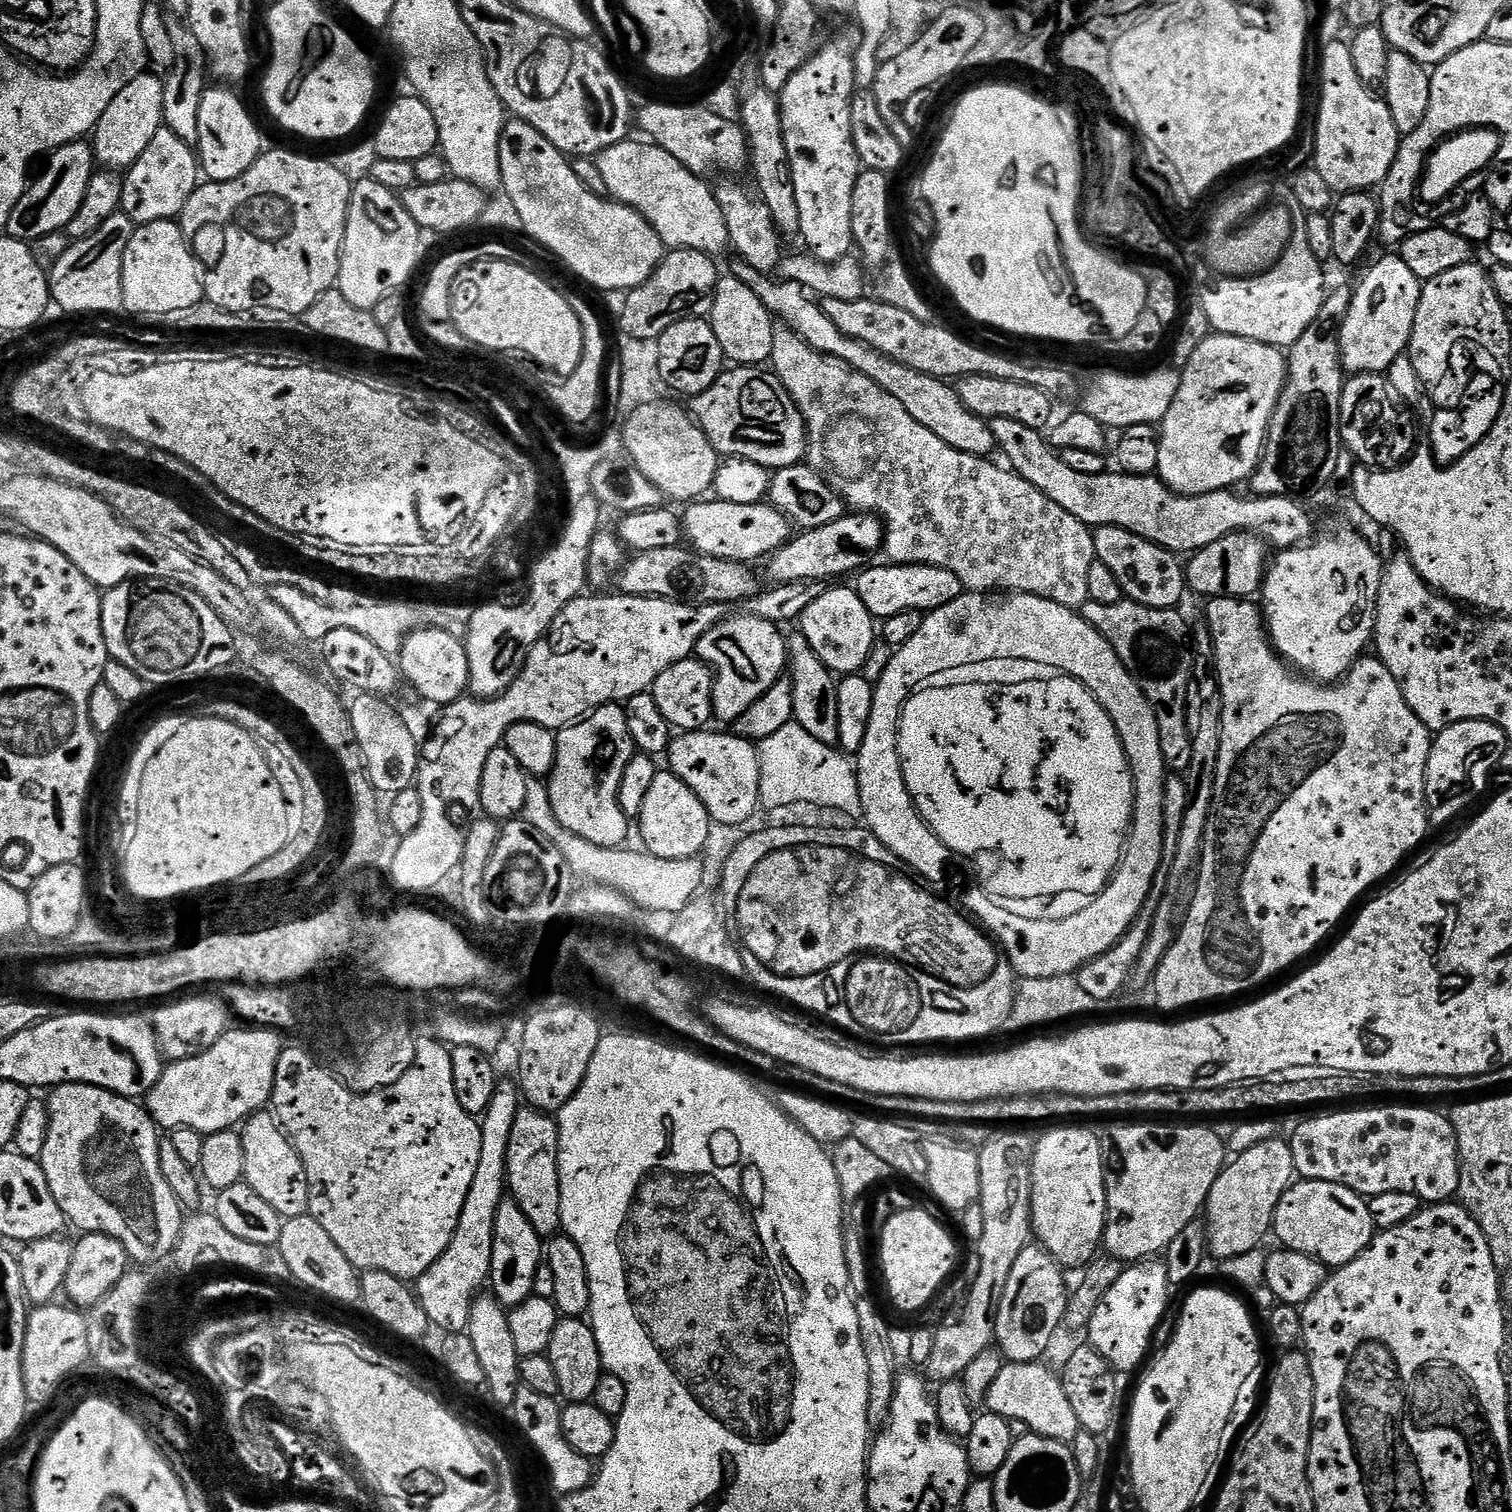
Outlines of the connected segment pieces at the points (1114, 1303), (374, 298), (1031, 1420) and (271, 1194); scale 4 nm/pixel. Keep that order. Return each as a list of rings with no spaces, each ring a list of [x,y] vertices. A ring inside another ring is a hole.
[[[1149,1258],[1129,1263],[1118,1282],[1102,1294],[1102,1302],[1098,1302],[1098,1310],[1094,1310],[1094,1318],[1090,1318],[1086,1329],[1087,1343],[1117,1373],[1132,1372],[1140,1363],[1145,1363],[1144,1355],[1152,1344],[1152,1335],[1168,1308],[1168,1291],[1170,1285],[1163,1263]]]
[[[371,178],[357,179],[352,185],[344,250],[340,254],[340,273],[336,279],[346,302],[371,310],[390,293],[400,292],[420,260],[420,236],[422,229],[410,218],[397,193],[378,186]]]
[[[1044,1362],[1005,1363],[989,1388],[986,1408],[989,1413],[996,1413],[1004,1420],[1025,1424],[1029,1433],[1071,1442],[1081,1430],[1078,1414],[1074,1414],[1070,1398],[1066,1398],[1063,1379],[1057,1373],[1055,1376],[1046,1365]]]
[[[271,1111],[256,1112],[239,1129],[244,1155],[243,1183],[249,1184],[254,1194],[270,1202],[284,1220],[298,1218],[308,1210],[308,1179],[302,1158]]]

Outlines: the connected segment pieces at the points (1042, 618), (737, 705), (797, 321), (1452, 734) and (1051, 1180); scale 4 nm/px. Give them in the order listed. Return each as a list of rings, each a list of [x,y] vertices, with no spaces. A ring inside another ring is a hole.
[[[965,591],[965,593],[964,593],[964,595],[962,595],[962,596],[959,596],[959,597],[958,597],[958,598],[954,598],[954,602],[946,602],[946,606],[942,606],[942,607],[941,607],[941,608],[936,608],[936,609],[934,609],[934,610],[933,610],[933,612],[930,612],[930,613],[927,613],[927,615],[925,615],[925,618],[924,618],[924,621],[923,621],[923,622],[922,622],[922,627],[920,627],[920,628],[919,628],[919,629],[918,629],[918,634],[914,634],[914,638],[910,638],[910,642],[906,642],[906,643],[905,643],[905,644],[903,644],[903,645],[902,645],[902,647],[901,647],[901,648],[897,648],[897,649],[895,649],[895,651],[893,651],[893,652],[892,652],[892,653],[891,653],[891,655],[892,655],[892,661],[890,661],[890,662],[889,662],[889,664],[888,664],[888,668],[884,668],[884,669],[882,669],[882,670],[881,670],[881,672],[880,672],[880,677],[878,677],[878,678],[877,678],[877,677],[875,677],[875,680],[874,680],[874,687],[873,687],[873,690],[872,690],[872,709],[871,709],[871,710],[870,710],[870,722],[866,722],[866,738],[862,738],[862,746],[861,746],[861,747],[860,747],[860,748],[857,748],[857,749],[856,749],[856,751],[855,751],[855,753],[854,753],[854,767],[855,767],[855,770],[856,770],[856,777],[857,777],[857,778],[858,778],[858,794],[859,794],[859,795],[860,795],[860,801],[861,801],[861,802],[862,802],[862,820],[863,820],[863,823],[864,823],[864,824],[865,824],[865,825],[866,825],[866,827],[867,827],[867,829],[868,829],[868,831],[869,831],[869,832],[873,832],[873,833],[874,833],[874,834],[875,834],[875,836],[877,836],[877,837],[878,837],[878,838],[879,838],[879,839],[880,839],[880,840],[881,840],[881,841],[882,841],[882,842],[883,842],[883,843],[884,843],[884,845],[885,845],[885,846],[886,846],[886,847],[887,847],[887,848],[888,848],[888,849],[890,849],[890,851],[892,851],[892,854],[893,854],[893,857],[895,857],[895,859],[896,859],[896,860],[897,860],[897,861],[898,861],[898,860],[899,860],[899,859],[900,859],[900,860],[901,860],[901,862],[902,862],[902,863],[904,863],[904,864],[909,864],[909,866],[910,866],[910,867],[912,867],[912,868],[913,868],[913,870],[912,870],[912,869],[911,869],[911,871],[912,871],[912,872],[913,872],[913,873],[916,873],[916,872],[921,872],[921,874],[922,874],[922,875],[924,875],[924,876],[925,876],[925,878],[926,878],[926,879],[928,879],[928,880],[932,880],[932,879],[934,879],[934,878],[935,878],[935,876],[938,876],[938,877],[940,877],[940,878],[944,878],[944,877],[946,877],[946,876],[947,876],[947,875],[948,875],[948,874],[949,874],[949,872],[950,872],[950,870],[951,870],[951,869],[952,869],[952,868],[953,868],[953,867],[954,867],[954,866],[955,866],[955,864],[956,864],[956,862],[955,862],[955,860],[954,860],[954,859],[953,859],[953,858],[952,858],[952,857],[950,857],[950,856],[944,856],[944,848],[943,848],[943,846],[942,846],[942,845],[940,845],[940,840],[941,840],[941,842],[942,842],[942,843],[944,843],[944,844],[945,844],[945,846],[946,846],[946,847],[948,847],[948,848],[949,848],[949,850],[950,850],[950,851],[952,851],[952,852],[957,852],[957,854],[958,854],[958,855],[960,855],[960,856],[965,856],[965,858],[966,858],[966,859],[968,859],[968,860],[972,860],[972,862],[973,862],[973,864],[974,864],[974,868],[975,868],[975,870],[976,870],[976,874],[974,874],[974,875],[972,875],[972,876],[971,876],[971,878],[970,878],[970,880],[969,880],[969,881],[968,881],[968,882],[967,882],[967,884],[966,884],[966,886],[967,886],[967,888],[966,888],[966,892],[965,892],[965,894],[964,894],[964,905],[962,905],[962,906],[963,906],[963,909],[964,909],[964,910],[965,910],[965,911],[966,911],[966,912],[967,912],[967,913],[970,913],[970,914],[971,914],[971,915],[972,915],[972,916],[973,916],[973,917],[974,917],[974,918],[975,918],[975,919],[977,919],[977,921],[978,921],[978,922],[979,922],[979,923],[980,923],[980,924],[981,924],[981,925],[982,925],[982,926],[983,926],[983,927],[984,927],[984,928],[985,928],[985,929],[987,929],[987,931],[988,931],[988,932],[989,932],[989,933],[991,933],[991,935],[992,935],[992,936],[993,936],[993,937],[995,937],[995,939],[996,939],[996,940],[997,940],[997,941],[998,941],[998,944],[999,944],[999,947],[1000,947],[1000,948],[1001,948],[1001,949],[1002,949],[1002,952],[1003,952],[1003,955],[1005,955],[1005,956],[1007,956],[1007,958],[1008,958],[1008,960],[1009,960],[1009,961],[1010,961],[1010,963],[1011,963],[1011,964],[1012,964],[1012,968],[1013,968],[1013,970],[1015,970],[1015,972],[1016,972],[1016,974],[1017,974],[1017,977],[1020,977],[1020,978],[1023,978],[1023,979],[1053,979],[1053,978],[1055,978],[1055,976],[1072,976],[1072,975],[1073,975],[1073,974],[1074,974],[1074,973],[1075,973],[1075,972],[1076,972],[1076,971],[1078,971],[1078,970],[1079,970],[1079,968],[1081,968],[1081,967],[1082,967],[1082,965],[1083,965],[1083,964],[1085,964],[1085,963],[1086,963],[1086,962],[1090,962],[1090,961],[1091,961],[1091,960],[1093,960],[1093,959],[1094,959],[1094,958],[1098,958],[1098,957],[1099,957],[1099,956],[1101,956],[1101,955],[1102,955],[1102,954],[1106,954],[1106,953],[1107,953],[1107,952],[1109,952],[1109,951],[1110,951],[1110,950],[1111,950],[1111,948],[1113,948],[1113,947],[1114,947],[1114,945],[1116,945],[1116,944],[1118,944],[1118,943],[1119,943],[1119,942],[1120,942],[1120,940],[1121,940],[1121,938],[1122,938],[1122,937],[1124,937],[1124,936],[1125,936],[1125,934],[1127,934],[1127,932],[1128,932],[1128,930],[1129,930],[1129,928],[1131,928],[1131,927],[1133,927],[1133,925],[1135,925],[1135,924],[1136,924],[1136,923],[1137,923],[1137,921],[1136,921],[1136,915],[1138,915],[1138,914],[1139,914],[1139,912],[1140,912],[1140,911],[1142,911],[1142,910],[1143,910],[1143,908],[1144,908],[1144,903],[1146,903],[1146,902],[1147,902],[1147,900],[1148,900],[1148,895],[1150,895],[1150,894],[1151,894],[1151,892],[1152,892],[1152,883],[1154,883],[1154,882],[1155,882],[1155,880],[1158,880],[1158,877],[1159,877],[1159,876],[1160,876],[1160,860],[1161,860],[1161,858],[1163,858],[1163,856],[1164,856],[1164,781],[1165,781],[1165,779],[1166,779],[1166,769],[1165,769],[1165,766],[1164,766],[1164,759],[1163,759],[1163,758],[1162,758],[1162,742],[1161,742],[1161,741],[1160,741],[1160,739],[1159,739],[1159,738],[1158,738],[1158,718],[1154,718],[1154,706],[1150,706],[1150,702],[1149,702],[1149,701],[1148,701],[1148,699],[1147,699],[1147,698],[1146,698],[1146,694],[1145,694],[1145,693],[1144,693],[1144,692],[1143,692],[1143,690],[1142,690],[1142,689],[1140,689],[1140,687],[1139,687],[1139,686],[1138,686],[1138,682],[1137,682],[1137,681],[1136,681],[1136,679],[1134,679],[1134,677],[1132,677],[1132,672],[1131,672],[1131,670],[1130,670],[1130,669],[1128,669],[1128,668],[1127,668],[1127,666],[1126,666],[1126,665],[1124,665],[1124,663],[1123,663],[1123,662],[1121,662],[1121,660],[1120,660],[1120,659],[1119,659],[1119,658],[1118,658],[1118,654],[1117,654],[1117,653],[1116,653],[1116,651],[1115,651],[1115,650],[1114,650],[1114,646],[1110,646],[1110,642],[1106,642],[1106,638],[1105,638],[1105,637],[1104,637],[1104,636],[1103,636],[1103,634],[1101,634],[1101,633],[1100,633],[1100,632],[1099,632],[1099,631],[1098,631],[1098,630],[1094,630],[1094,629],[1093,629],[1093,628],[1092,628],[1092,627],[1090,627],[1090,626],[1089,626],[1089,624],[1088,624],[1088,623],[1086,623],[1086,622],[1085,622],[1085,621],[1084,621],[1084,618],[1083,618],[1083,616],[1081,616],[1081,615],[1079,615],[1079,614],[1077,614],[1077,613],[1076,613],[1076,612],[1075,612],[1075,611],[1073,611],[1073,609],[1071,609],[1071,608],[1067,608],[1067,607],[1066,607],[1066,606],[1062,606],[1062,605],[1061,605],[1061,604],[1059,604],[1059,603],[1058,603],[1058,602],[1050,602],[1050,601],[1049,601],[1049,600],[1047,600],[1047,599],[1046,599],[1046,598],[1038,598],[1038,597],[1037,597],[1037,596],[1031,596],[1031,595],[1030,595],[1030,594],[1026,594],[1026,593],[1025,593],[1025,592],[1005,592],[1005,593],[1003,593],[1003,594],[989,594],[989,593],[987,593],[987,592],[969,592],[969,591]],[[1052,668],[1057,668],[1057,670],[1058,670],[1058,671],[1060,671],[1060,672],[1065,672],[1065,674],[1066,674],[1066,675],[1068,675],[1068,676],[1052,676]],[[1132,780],[1133,780],[1133,782],[1134,782],[1134,783],[1136,783],[1136,805],[1134,805],[1134,806],[1133,806],[1133,808],[1132,808]],[[1131,824],[1132,824],[1132,833],[1130,833],[1130,834],[1129,834],[1129,836],[1128,836],[1128,845],[1126,845],[1126,846],[1125,846],[1125,848],[1124,848],[1124,857],[1122,857],[1122,858],[1121,858],[1121,860],[1120,860],[1120,847],[1122,847],[1122,846],[1123,846],[1123,844],[1124,844],[1124,835],[1126,835],[1126,834],[1127,834],[1127,832],[1128,832],[1128,827],[1130,827],[1130,826],[1131,826]]]
[[[729,615],[720,624],[714,625],[696,644],[695,655],[703,660],[714,675],[712,677],[712,715],[717,721],[734,722],[766,690],[775,686],[785,675],[788,662],[786,636],[777,625],[757,616]]]
[[[736,258],[733,261],[730,275],[738,278],[738,282],[746,282],[746,286],[750,286],[750,290],[754,290],[754,294],[758,294],[762,306],[766,306],[766,310],[772,313],[781,325],[793,328],[814,350],[838,358],[849,364],[854,370],[866,374],[866,378],[870,378],[870,382],[882,386],[882,390],[886,390],[886,394],[890,394],[890,398],[895,398],[905,408],[906,414],[910,414],[910,418],[914,418],[914,422],[922,422],[922,426],[926,426],[926,430],[930,430],[933,434],[938,434],[938,438],[942,438],[942,442],[946,442],[946,446],[950,446],[954,450],[962,450],[966,454],[985,458],[991,457],[993,455],[991,452],[997,451],[991,423],[966,411],[962,406],[959,394],[951,383],[945,382],[939,376],[910,370],[906,366],[894,362],[888,356],[875,352],[870,346],[866,346],[854,338],[846,338],[846,334],[842,334],[842,330],[838,330],[838,326],[834,326],[834,322],[830,322],[830,318],[826,318],[819,303],[811,295],[806,294],[806,289],[798,282],[777,282],[769,273],[754,270],[754,266],[750,266],[745,260]]]
[[[1467,720],[1452,724],[1433,739],[1428,769],[1426,770],[1426,799],[1428,801],[1428,818],[1433,825],[1448,824],[1463,808],[1468,808],[1479,798],[1479,788],[1484,788],[1499,766],[1499,758],[1510,747],[1509,737],[1502,729],[1485,720]]]
[[[1088,1126],[1049,1127],[1039,1137],[1041,1140],[1037,1139],[1035,1141],[1032,1150],[1032,1230],[1035,1239],[1055,1258],[1057,1264],[1065,1270],[1071,1270],[1071,1268],[1080,1270],[1092,1263],[1094,1257],[1101,1251],[1102,1241],[1104,1239],[1104,1223],[1108,1217],[1108,1188],[1104,1185],[1104,1166],[1106,1161],[1104,1161],[1100,1153],[1100,1137],[1095,1131],[1092,1133],[1090,1129],[1084,1127]]]

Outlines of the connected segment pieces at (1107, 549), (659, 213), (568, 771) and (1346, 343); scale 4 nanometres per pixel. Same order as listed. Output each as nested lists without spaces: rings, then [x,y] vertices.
[[[1114,526],[1097,528],[1093,531],[1092,537],[1097,561],[1117,580],[1118,586],[1127,599],[1151,608],[1176,608],[1179,605],[1179,600],[1183,598],[1184,592],[1186,593],[1186,572],[1182,564],[1176,561],[1179,560],[1177,553],[1169,552],[1167,548],[1158,546],[1125,528]]]
[[[629,138],[600,152],[598,163],[604,179],[603,191],[616,203],[642,214],[669,249],[689,248],[709,254],[727,249],[728,231],[715,191],[707,188],[701,177],[686,170],[678,158],[656,144],[640,140]]]
[[[604,704],[583,720],[556,732],[556,757],[546,777],[552,812],[566,830],[599,848],[619,849],[630,818],[618,802],[622,770],[634,755],[626,714],[620,704]]]
[[[1398,254],[1384,256],[1364,277],[1360,285],[1355,285],[1350,302],[1350,310],[1346,318],[1340,323],[1340,363],[1344,365],[1344,371],[1348,374],[1359,374],[1362,372],[1375,372],[1377,374],[1387,373],[1387,368],[1396,359],[1405,355],[1408,343],[1412,337],[1414,326],[1414,314],[1418,314],[1418,302],[1420,301],[1420,290],[1422,282],[1406,266],[1406,262]]]

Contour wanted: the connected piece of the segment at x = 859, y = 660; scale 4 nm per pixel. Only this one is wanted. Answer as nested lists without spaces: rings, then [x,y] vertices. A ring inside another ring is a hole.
[[[852,586],[821,591],[820,597],[812,605],[806,606],[806,610],[802,610],[798,627],[799,635],[810,642],[814,654],[822,658],[833,674],[859,673],[863,669],[860,667],[871,658],[876,640],[878,644],[878,628],[874,618]]]

